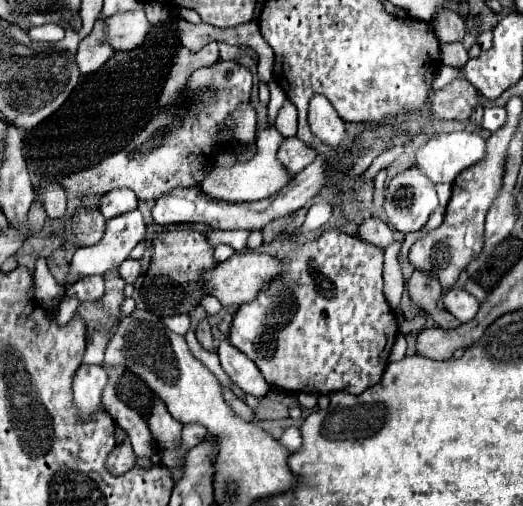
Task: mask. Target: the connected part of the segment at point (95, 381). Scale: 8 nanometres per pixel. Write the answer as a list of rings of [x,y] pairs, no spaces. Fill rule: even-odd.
[[[81,364],[73,376],[75,406],[81,418],[89,418],[101,410],[101,392],[107,384],[107,372],[103,366]]]

